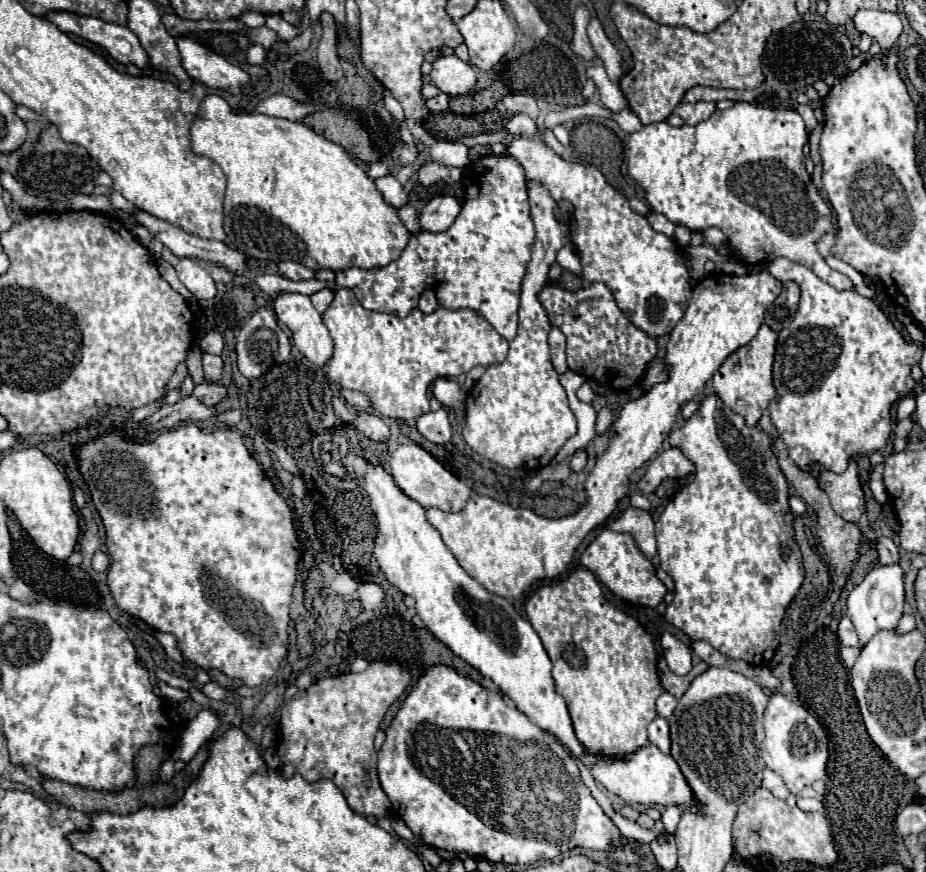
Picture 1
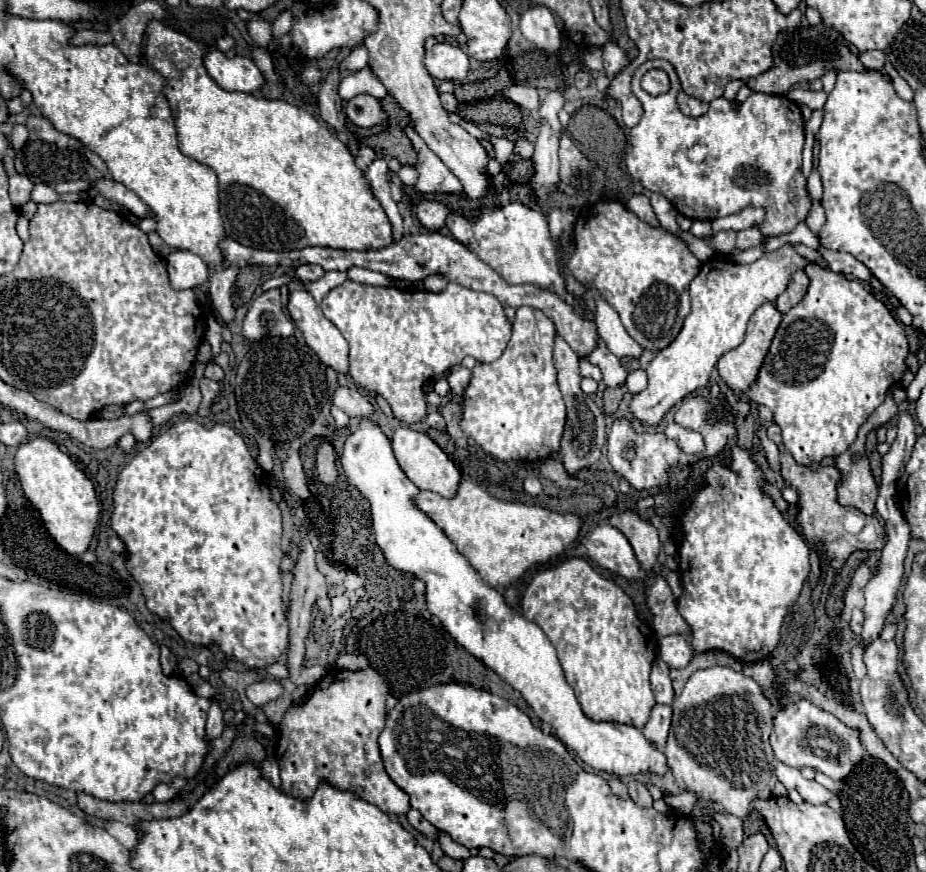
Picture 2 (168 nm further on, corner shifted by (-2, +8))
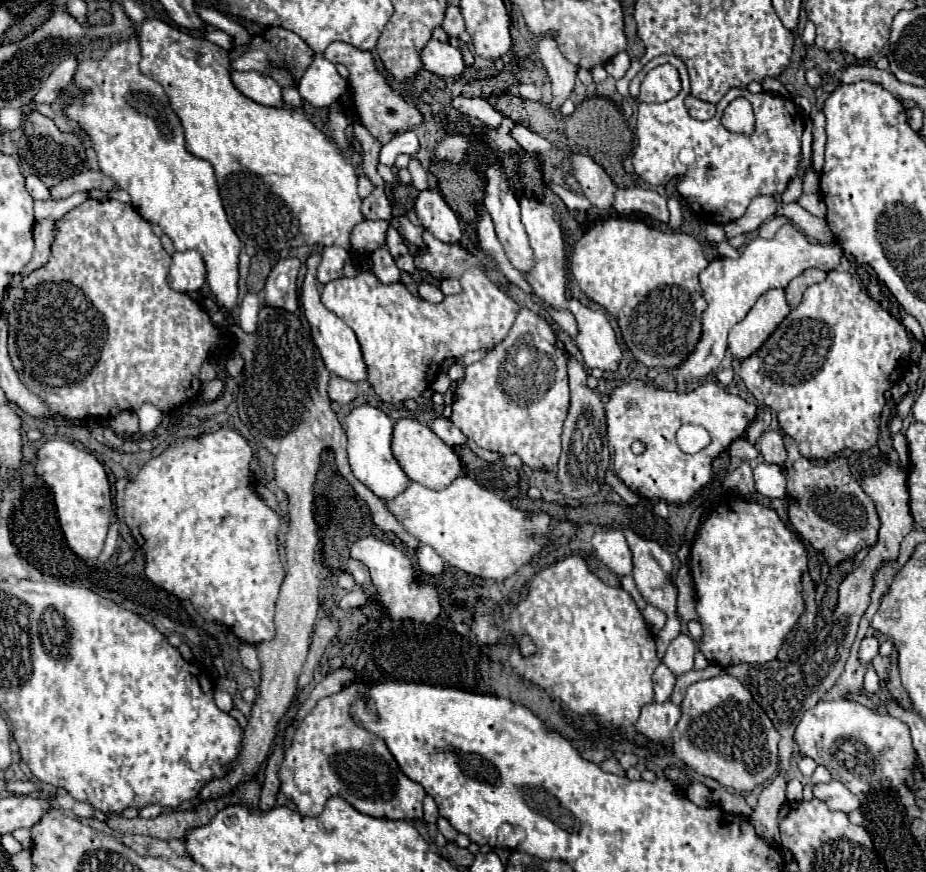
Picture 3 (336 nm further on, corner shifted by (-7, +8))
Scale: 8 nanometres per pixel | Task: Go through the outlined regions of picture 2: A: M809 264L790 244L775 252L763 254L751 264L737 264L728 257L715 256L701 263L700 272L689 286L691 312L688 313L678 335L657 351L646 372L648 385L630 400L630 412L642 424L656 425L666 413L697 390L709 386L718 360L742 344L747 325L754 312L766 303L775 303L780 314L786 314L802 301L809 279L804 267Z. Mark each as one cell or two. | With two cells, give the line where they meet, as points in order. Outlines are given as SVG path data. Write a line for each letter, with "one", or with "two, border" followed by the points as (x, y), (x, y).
A: two, border (802, 270), (798, 269), (789, 278), (786, 287), (775, 298), (775, 302)

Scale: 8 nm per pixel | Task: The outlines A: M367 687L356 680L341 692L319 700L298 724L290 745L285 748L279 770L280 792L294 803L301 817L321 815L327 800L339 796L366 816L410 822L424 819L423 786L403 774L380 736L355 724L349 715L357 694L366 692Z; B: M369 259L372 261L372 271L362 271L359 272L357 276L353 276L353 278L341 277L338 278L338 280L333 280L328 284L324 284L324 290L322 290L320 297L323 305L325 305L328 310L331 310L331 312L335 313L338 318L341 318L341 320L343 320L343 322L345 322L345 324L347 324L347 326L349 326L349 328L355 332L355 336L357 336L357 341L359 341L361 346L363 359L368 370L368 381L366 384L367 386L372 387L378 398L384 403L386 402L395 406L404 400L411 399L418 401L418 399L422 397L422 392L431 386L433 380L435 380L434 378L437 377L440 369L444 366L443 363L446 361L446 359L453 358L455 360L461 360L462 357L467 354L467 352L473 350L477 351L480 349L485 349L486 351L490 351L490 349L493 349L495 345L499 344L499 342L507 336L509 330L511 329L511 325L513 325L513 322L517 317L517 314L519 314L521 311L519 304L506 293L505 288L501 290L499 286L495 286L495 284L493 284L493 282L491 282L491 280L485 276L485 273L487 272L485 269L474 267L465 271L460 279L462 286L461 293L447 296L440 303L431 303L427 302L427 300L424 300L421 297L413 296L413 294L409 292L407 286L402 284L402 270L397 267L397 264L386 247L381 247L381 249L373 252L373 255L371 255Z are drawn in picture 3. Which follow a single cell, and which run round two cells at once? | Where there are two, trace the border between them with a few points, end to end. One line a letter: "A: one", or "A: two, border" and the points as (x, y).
A: one
B: two, border (372, 270), (382, 283), (401, 283)

